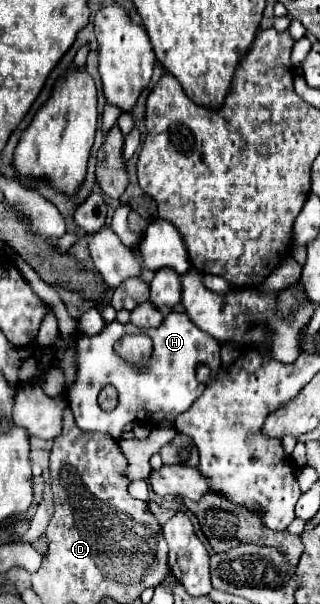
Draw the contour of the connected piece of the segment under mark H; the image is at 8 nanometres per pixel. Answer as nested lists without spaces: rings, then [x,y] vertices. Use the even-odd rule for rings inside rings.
[[[170,311],[160,327],[156,329],[138,329],[132,323],[106,323],[96,335],[80,335],[78,337],[78,385],[70,389],[70,409],[74,411],[76,425],[88,433],[106,433],[112,439],[120,439],[124,433],[124,425],[130,421],[174,421],[176,415],[190,409],[194,399],[198,399],[206,383],[196,379],[196,365],[204,363],[214,373],[220,369],[220,343],[198,329],[186,313]],[[138,333],[152,337],[154,353],[148,369],[136,369],[114,355],[114,343],[124,335]],[[104,385],[114,385],[118,389],[118,407],[112,413],[100,413],[96,405],[96,397]]]

